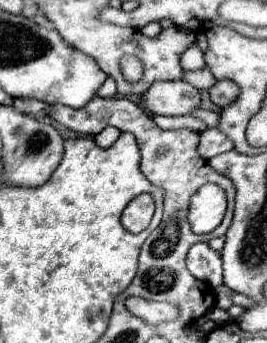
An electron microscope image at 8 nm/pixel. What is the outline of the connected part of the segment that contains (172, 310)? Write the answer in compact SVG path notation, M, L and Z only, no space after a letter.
M127 297L125 305L135 317L150 325L175 320L179 315L179 310L174 305L167 302L153 302L143 297Z

